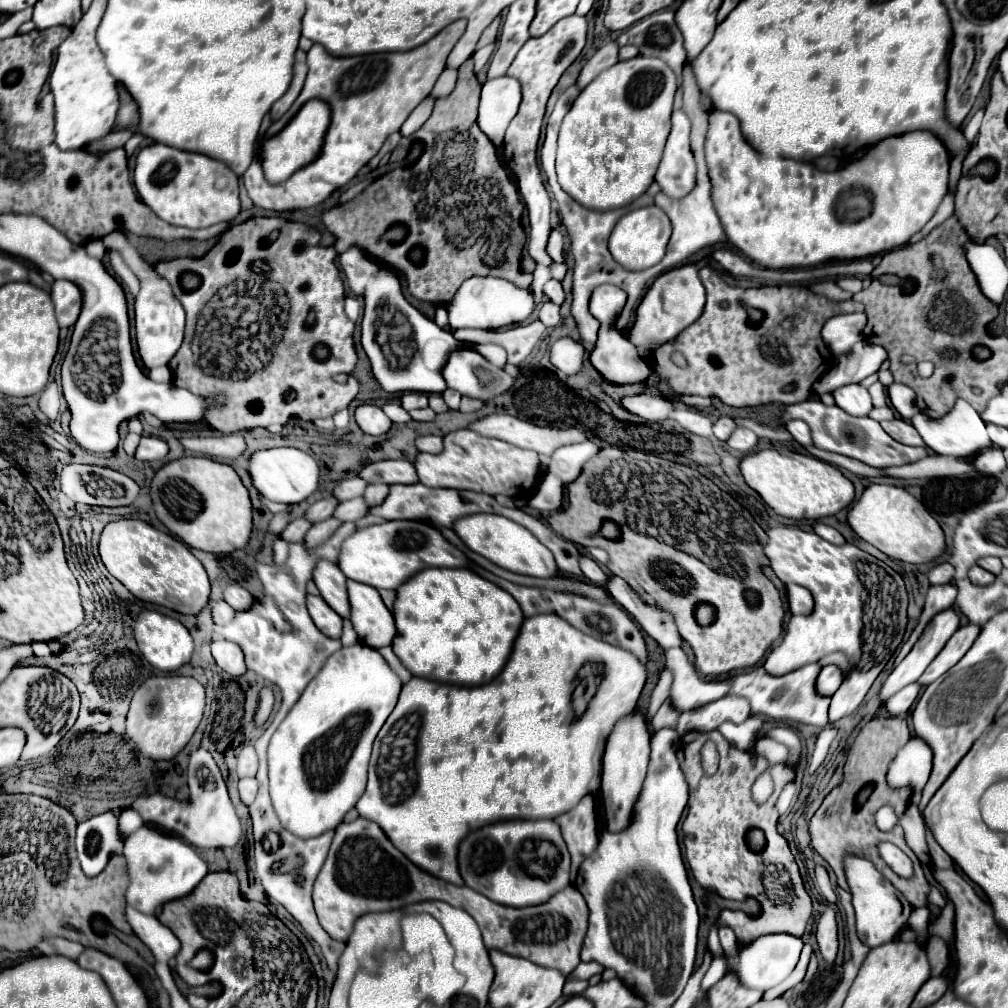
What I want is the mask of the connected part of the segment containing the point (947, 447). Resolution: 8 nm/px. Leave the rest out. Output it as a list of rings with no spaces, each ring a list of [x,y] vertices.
[[[962,399],[956,401],[956,405],[942,417],[942,419],[930,419],[924,413],[918,413],[912,417],[912,425],[918,429],[922,435],[924,443],[940,453],[940,455],[954,455],[954,457],[972,457],[978,451],[986,449],[992,445],[988,433],[986,433],[986,423],[980,419],[980,415],[974,411],[974,407]]]

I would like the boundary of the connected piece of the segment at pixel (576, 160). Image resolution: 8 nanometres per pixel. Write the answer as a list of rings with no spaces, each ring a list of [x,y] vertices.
[[[638,55],[628,61],[618,61],[604,73],[600,73],[588,87],[582,89],[572,109],[562,121],[558,137],[556,173],[562,189],[580,205],[596,211],[610,211],[624,207],[638,199],[654,181],[670,133],[670,113],[678,81],[674,71],[658,57]]]

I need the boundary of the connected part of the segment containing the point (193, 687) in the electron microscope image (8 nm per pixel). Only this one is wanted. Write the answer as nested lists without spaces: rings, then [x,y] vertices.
[[[150,677],[132,697],[130,713],[126,719],[126,735],[136,743],[142,755],[150,759],[172,759],[186,747],[198,729],[204,713],[204,703],[204,687],[194,677]]]

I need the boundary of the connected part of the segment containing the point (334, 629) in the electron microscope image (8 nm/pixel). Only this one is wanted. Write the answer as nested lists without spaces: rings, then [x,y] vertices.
[[[308,595],[306,601],[308,601],[308,613],[316,623],[318,631],[322,631],[330,639],[338,639],[342,635],[342,617],[338,617],[336,611],[332,611],[322,597]]]

